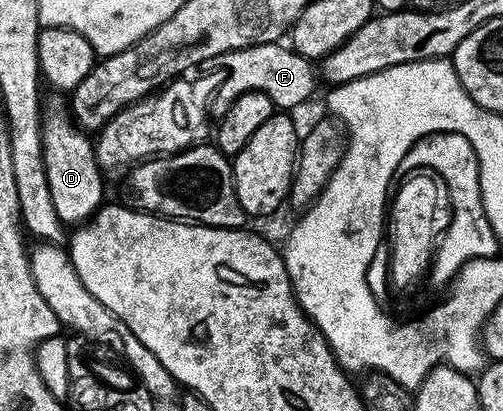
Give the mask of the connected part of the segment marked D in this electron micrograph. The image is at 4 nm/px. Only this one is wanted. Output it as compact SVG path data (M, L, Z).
M55 106L43 115L43 151L45 152L45 176L49 176L49 193L53 196L53 208L64 224L82 224L104 205L103 177L99 159L95 157L92 139L87 139L79 126L73 124L68 107Z

